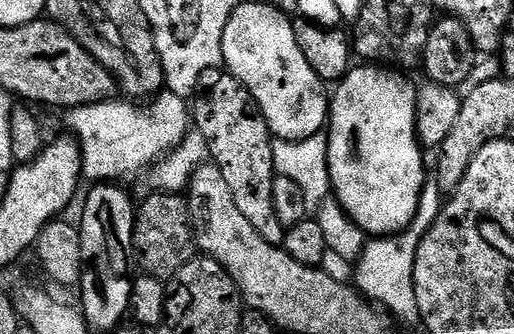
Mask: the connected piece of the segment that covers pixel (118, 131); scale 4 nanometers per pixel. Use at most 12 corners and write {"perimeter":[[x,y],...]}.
{"perimeter":[[187,98],[76,105],[82,177],[149,170],[192,125]]}

